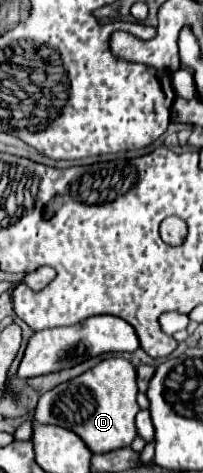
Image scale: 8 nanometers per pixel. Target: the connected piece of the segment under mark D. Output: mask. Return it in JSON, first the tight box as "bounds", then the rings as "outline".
{"bounds":[33,357,137,453],"outline":[[[107,357],[93,369],[81,373],[79,377],[61,383],[47,391],[37,407],[33,419],[47,425],[59,425],[83,439],[91,453],[109,453],[121,447],[129,447],[137,437],[135,415],[137,405],[137,383],[135,367],[123,357]]]}

